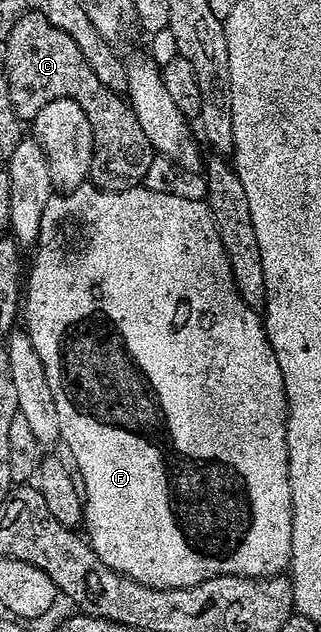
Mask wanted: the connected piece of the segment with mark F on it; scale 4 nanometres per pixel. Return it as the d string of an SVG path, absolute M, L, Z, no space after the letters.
M90 182L70 189L66 194L52 195L44 212L41 214L39 239L34 245L35 261L31 264L31 273L25 276L25 295L21 300L21 320L25 323L25 331L32 340L33 350L37 352L44 367L45 378L52 394L53 405L56 407L57 422L59 423L59 440L71 451L75 459L75 468L83 479L81 499L83 507L82 523L87 526L86 539L102 564L135 580L149 588L192 588L195 584L205 582L218 576L253 576L266 578L282 573L291 563L291 495L289 494L289 470L287 469L287 399L285 398L285 382L281 378L281 366L277 366L277 358L267 341L267 333L260 317L248 301L239 296L237 286L233 282L233 274L229 262L225 258L225 250L221 246L221 238L217 238L217 230L213 226L213 218L209 214L206 203L202 199L190 200L187 196L174 196L171 192L158 192L155 188L140 186L121 190L120 192L105 192L96 188Z

